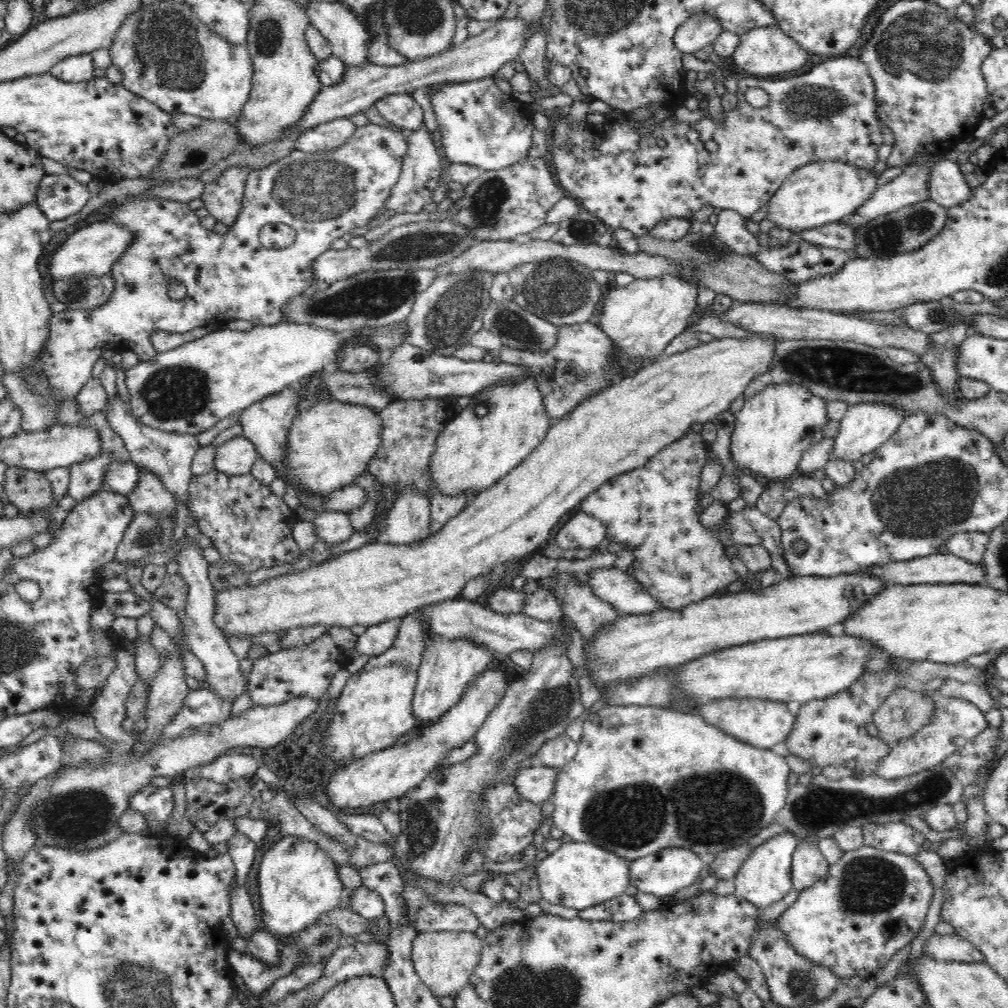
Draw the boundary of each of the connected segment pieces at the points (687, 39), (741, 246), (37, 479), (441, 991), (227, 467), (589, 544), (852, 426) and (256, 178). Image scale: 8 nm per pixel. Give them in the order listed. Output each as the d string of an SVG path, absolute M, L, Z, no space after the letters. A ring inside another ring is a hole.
M694 15L678 27L673 41L682 54L694 55L697 50L709 49L722 31L722 25L716 17Z
M721 210L714 227L714 238L737 254L754 257L762 249L757 238L746 229L746 218L736 210Z
M22 467L5 470L4 490L6 501L24 513L42 510L54 499L50 481L44 473Z
M434 931L418 933L411 948L411 961L421 981L437 997L456 995L468 984L481 959L482 939L473 932Z
M241 435L217 446L213 468L230 476L248 474L259 457L253 442Z
M580 511L558 531L555 541L564 550L599 547L605 544L606 527L601 520Z
M864 402L849 406L844 418L839 422L840 426L834 436L834 446L831 456L844 462L861 460L864 454L874 452L898 430L900 423L906 418L901 415L897 406L885 402Z
M367 124L357 128L352 137L340 148L316 153L304 153L294 149L290 155L260 170L252 170L246 180L242 210L228 231L216 236L212 230L200 225L199 216L185 202L174 200L146 199L138 196L120 196L116 199L117 208L106 220L120 223L132 233L135 242L128 251L112 266L110 275L114 279L114 292L108 302L92 310L70 310L50 315L49 333L42 350L33 366L35 372L43 372L45 382L50 385L52 395L45 398L32 394L20 373L6 373L2 384L8 397L20 409L21 428L26 432L38 432L50 428L56 422L56 401L74 399L85 384L92 378L92 368L102 350L115 353L132 350L142 362L154 358L156 351L150 341L153 332L164 330L174 334L184 334L210 323L226 320L250 320L254 325L274 326L282 322L282 306L296 294L302 294L308 286L318 280L312 275L312 265L320 254L331 249L331 243L353 228L362 228L382 210L384 200L392 194L401 172L404 156L408 153L407 134L394 132L386 126ZM283 222L296 230L295 242L289 248L273 250L264 248L259 242L260 228L265 224ZM169 280L180 280L186 286L186 296L173 300L168 295Z

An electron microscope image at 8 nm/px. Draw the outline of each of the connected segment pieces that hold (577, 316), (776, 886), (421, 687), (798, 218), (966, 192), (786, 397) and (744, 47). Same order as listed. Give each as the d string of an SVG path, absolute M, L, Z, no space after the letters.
M562 258L528 262L512 268L508 275L513 288L512 300L524 310L538 315L540 318L551 322L557 327L590 321L597 308L600 307L600 303L607 290L607 288L598 284L598 282L592 278L592 270L587 266Z
M785 831L758 845L734 877L734 894L758 907L760 914L764 908L784 898L784 895L792 890L792 853L797 843L798 839L789 831Z
M429 633L425 646L412 699L414 718L424 723L435 721L460 702L468 682L495 662L483 646L466 639L450 640Z
M817 161L801 166L790 174L780 189L767 202L767 220L779 228L810 230L843 220L854 214L880 184L878 171L850 166L842 161Z
M947 157L932 166L929 179L929 196L932 201L952 208L966 202L972 196L973 189L968 186L965 175L956 161Z
M771 383L762 392L745 400L741 410L735 414L729 453L736 466L745 471L749 470L750 474L763 476L767 480L786 480L798 470L804 450L808 450L813 442L820 442L824 436L828 435L827 429L822 428L827 428L829 423L827 402L824 399L810 393L800 384Z
M776 24L756 27L741 34L740 44L734 51L731 64L741 75L766 79L775 78L780 73L795 72L805 65L808 58L810 59L810 55Z

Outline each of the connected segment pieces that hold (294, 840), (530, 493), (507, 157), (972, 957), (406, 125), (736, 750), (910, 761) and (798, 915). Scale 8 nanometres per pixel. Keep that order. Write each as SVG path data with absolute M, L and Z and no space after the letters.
M288 834L283 835L278 842L272 843L270 849L263 855L260 870L258 870L262 920L267 931L274 935L278 934L278 936L296 936L308 925L316 923L322 914L332 912L337 906L342 906L346 889L340 881L337 865L335 860L330 858L318 845L305 838Z
M755 333L754 336L750 338L719 338L714 339L708 344L702 344L696 346L690 350L686 350L682 353L673 354L672 356L662 356L657 361L653 363L646 364L642 367L635 375L626 376L617 383L614 383L608 390L601 391L596 395L589 396L589 400L582 401L571 413L566 415L557 421L552 422L552 426L547 430L544 440L537 446L515 469L512 469L504 478L501 478L494 486L483 490L478 496L469 502L454 518L451 518L438 532L431 534L430 536L414 542L412 544L390 544L370 542L356 550L350 550L350 552L344 552L332 560L325 560L323 563L312 564L304 570L296 570L294 573L286 573L285 575L276 576L274 578L268 578L266 582L262 582L259 586L248 586L244 585L242 587L232 588L229 590L218 591L215 598L215 616L213 617L213 622L215 626L218 627L222 632L228 631L232 635L239 637L241 640L248 639L246 635L258 635L259 633L276 633L276 631L290 631L294 628L302 628L302 626L316 626L320 624L321 626L326 626L327 629L332 628L332 626L344 626L350 629L354 625L363 625L364 627L374 626L386 622L388 620L396 618L404 618L411 613L422 607L428 607L429 605L439 604L440 602L445 602L448 600L453 600L461 597L462 590L468 580L473 578L478 578L478 576L483 575L492 570L494 566L500 566L500 564L506 564L508 560L524 560L528 556L531 556L540 551L548 538L550 538L550 532L552 528L560 522L560 518L564 514L570 514L574 508L580 506L582 500L592 494L594 490L598 490L604 482L619 476L619 474L624 474L644 466L652 458L656 456L665 446L672 444L672 442L679 441L690 429L694 422L700 422L704 424L705 422L713 421L718 414L728 410L730 404L734 402L739 396L744 394L744 391L750 384L750 381L759 374L764 374L769 371L769 366L771 365L773 354L775 353L775 346L778 340L773 336L773 334L767 333Z
M493 77L435 86L430 102L440 125L444 151L451 163L492 171L508 168L529 157L536 108L504 93Z
M956 932L952 935L934 933L926 940L923 951L936 961L985 962L982 952Z
M388 94L376 102L376 109L391 127L418 130L424 123L424 111L411 94Z
M629 704L626 706L605 705L598 712L590 714L583 726L583 736L578 743L577 753L568 764L558 769L555 789L550 801L555 809L550 821L556 834L567 834L574 842L591 842L601 846L618 856L631 862L637 858L654 854L656 851L668 847L687 848L695 852L700 858L716 856L719 852L747 844L748 840L756 836L762 828L770 826L775 816L784 808L788 801L788 778L796 774L797 769L786 763L786 758L774 753L770 749L756 748L748 743L738 741L725 734L716 726L704 721L697 712L682 713L662 706L644 706Z
M946 697L938 702L932 721L928 725L920 729L916 735L891 746L890 752L881 758L874 775L892 780L912 776L932 766L938 766L945 758L962 748L966 742L976 738L980 732L988 728L984 712L975 704L956 697Z
M862 845L845 852L836 864L829 866L824 879L805 888L777 918L777 926L791 948L806 962L825 966L835 972L838 978L860 976L870 980L892 960L900 948L910 944L916 937L930 908L932 889L930 878L916 856Z

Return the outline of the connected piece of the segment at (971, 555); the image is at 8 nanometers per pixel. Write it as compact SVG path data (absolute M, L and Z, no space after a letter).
M957 532L946 540L945 545L948 553L978 564L982 562L988 541L989 533L986 532Z

